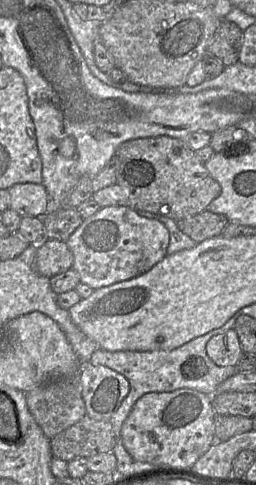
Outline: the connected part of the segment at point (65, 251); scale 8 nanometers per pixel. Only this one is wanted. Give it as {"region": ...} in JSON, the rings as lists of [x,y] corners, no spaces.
{"region":[[[44,239],[40,243],[30,243],[30,244],[38,244],[37,245],[37,253],[34,261],[34,269],[41,275],[44,275],[48,278],[51,278],[55,275],[58,275],[60,273],[63,273],[73,266],[74,257],[73,253],[67,246],[66,242],[56,239]]]}

